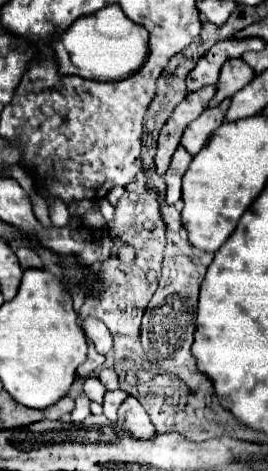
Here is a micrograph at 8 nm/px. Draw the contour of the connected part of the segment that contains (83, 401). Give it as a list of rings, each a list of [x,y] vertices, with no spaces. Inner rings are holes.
[[[81,393],[77,399],[75,399],[75,409],[71,411],[71,415],[69,415],[69,419],[73,421],[73,423],[81,423],[83,419],[87,419],[89,415],[91,415],[91,411],[89,411],[89,399],[87,399],[87,395],[85,393]]]

